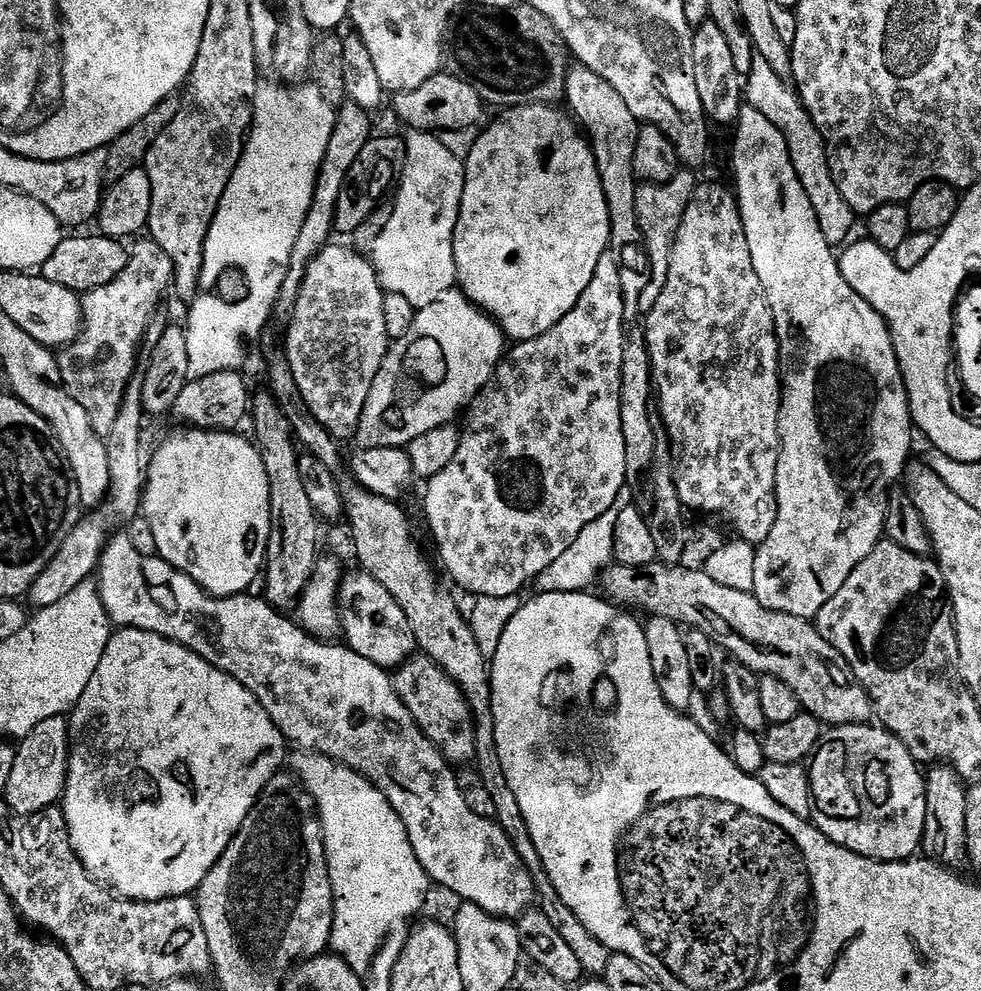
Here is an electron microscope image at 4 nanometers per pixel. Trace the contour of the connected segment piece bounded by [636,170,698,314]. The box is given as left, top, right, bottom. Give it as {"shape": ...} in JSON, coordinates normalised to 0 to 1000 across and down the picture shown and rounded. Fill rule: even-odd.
{"shape":[[[694,172],[683,180],[683,184],[674,186],[653,185],[648,191],[650,204],[650,228],[654,228],[654,240],[659,244],[659,252],[663,260],[663,285],[652,302],[652,314],[660,317],[671,305],[671,297],[675,297],[675,289],[679,289],[679,276],[683,272],[683,256],[687,248],[687,240],[691,236],[691,228],[695,228],[695,216],[699,216],[699,208],[703,208],[703,200],[707,200],[707,192],[712,185],[710,175],[705,172]]]}

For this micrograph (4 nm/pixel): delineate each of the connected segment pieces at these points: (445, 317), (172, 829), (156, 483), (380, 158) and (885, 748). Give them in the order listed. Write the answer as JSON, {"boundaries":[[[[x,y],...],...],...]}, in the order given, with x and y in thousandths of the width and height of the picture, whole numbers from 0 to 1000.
{"boundaries":[[[[462,293],[446,299],[442,305],[438,305],[438,309],[427,312],[422,321],[422,325],[418,329],[418,333],[414,333],[414,337],[410,337],[410,341],[399,344],[393,361],[389,365],[389,369],[385,373],[385,377],[381,381],[381,390],[377,390],[377,398],[373,402],[373,410],[369,414],[369,422],[367,429],[361,441],[362,447],[367,452],[412,452],[418,446],[422,446],[422,442],[427,442],[429,438],[434,438],[437,434],[446,434],[446,430],[452,428],[460,428],[466,422],[465,419],[472,417],[474,413],[480,409],[485,400],[499,385],[499,381],[505,377],[506,370],[510,368],[510,364],[516,358],[516,340],[514,335],[506,327],[501,319],[489,314],[485,308],[481,307],[474,301],[472,295]]],[[[140,634],[115,637],[114,643],[110,645],[108,656],[100,668],[100,676],[96,676],[96,684],[92,684],[92,692],[88,692],[84,704],[80,704],[71,719],[69,749],[69,784],[63,814],[77,864],[94,883],[94,887],[109,894],[119,904],[140,910],[196,904],[203,897],[210,882],[214,882],[222,866],[226,866],[230,854],[234,854],[239,842],[243,842],[247,829],[251,829],[251,821],[255,821],[267,797],[288,776],[285,774],[290,771],[292,756],[290,742],[283,733],[279,733],[275,720],[267,716],[267,708],[263,708],[263,704],[259,704],[259,700],[255,700],[247,688],[222,676],[193,654]]],[[[189,431],[188,436],[179,436],[171,440],[159,452],[159,457],[149,468],[149,483],[147,485],[147,498],[145,502],[145,521],[152,525],[156,532],[158,546],[160,547],[159,560],[168,565],[173,571],[177,571],[183,577],[188,577],[195,585],[202,587],[214,601],[243,601],[254,596],[257,588],[264,586],[267,581],[269,566],[273,560],[273,544],[277,534],[275,523],[275,482],[271,482],[271,470],[267,470],[265,455],[260,447],[249,440],[244,440],[244,435],[218,436],[211,432]]],[[[387,137],[375,142],[365,155],[361,168],[357,168],[357,176],[353,176],[353,184],[349,188],[349,196],[345,196],[345,212],[340,216],[343,234],[360,236],[373,224],[385,206],[392,201],[393,196],[400,190],[400,185],[408,178],[412,164],[416,161],[416,149],[404,137]]],[[[888,730],[858,732],[849,734],[843,742],[837,746],[833,756],[826,764],[826,774],[824,775],[824,790],[828,792],[829,817],[827,826],[830,828],[832,837],[836,839],[844,848],[848,848],[854,854],[866,858],[876,864],[882,864],[888,868],[899,868],[902,870],[912,870],[915,868],[931,867],[939,859],[938,847],[940,838],[944,829],[944,801],[942,800],[942,783],[939,772],[924,757],[924,753],[914,743],[909,742],[904,735],[892,733]]]]}

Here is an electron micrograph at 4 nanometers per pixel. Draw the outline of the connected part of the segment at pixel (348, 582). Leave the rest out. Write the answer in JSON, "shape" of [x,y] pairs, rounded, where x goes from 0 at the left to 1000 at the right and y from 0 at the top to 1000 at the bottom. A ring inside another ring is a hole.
{"shape":[[[362,575],[350,582],[347,587],[345,608],[347,612],[347,638],[354,653],[360,654],[369,664],[377,664],[385,673],[403,676],[425,661],[426,655],[422,636],[418,636],[418,628],[414,620],[410,620],[410,612],[398,603],[393,591],[370,575]]]}

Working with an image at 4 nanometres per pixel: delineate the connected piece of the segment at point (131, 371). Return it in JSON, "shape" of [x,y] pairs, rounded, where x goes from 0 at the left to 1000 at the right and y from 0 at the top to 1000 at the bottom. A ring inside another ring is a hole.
{"shape":[[[143,240],[138,243],[139,254],[131,257],[128,264],[128,272],[116,281],[108,289],[100,289],[100,293],[92,293],[85,296],[82,304],[82,336],[77,338],[77,344],[68,347],[66,351],[60,352],[59,362],[61,364],[61,376],[65,392],[75,402],[75,406],[84,409],[88,414],[88,422],[92,422],[92,430],[101,440],[108,441],[120,422],[120,414],[124,410],[126,396],[130,393],[130,386],[135,380],[140,378],[139,358],[147,347],[147,338],[151,336],[151,330],[156,319],[160,318],[163,302],[176,290],[177,268],[173,260],[169,260],[169,252],[161,248],[153,240]]]}

